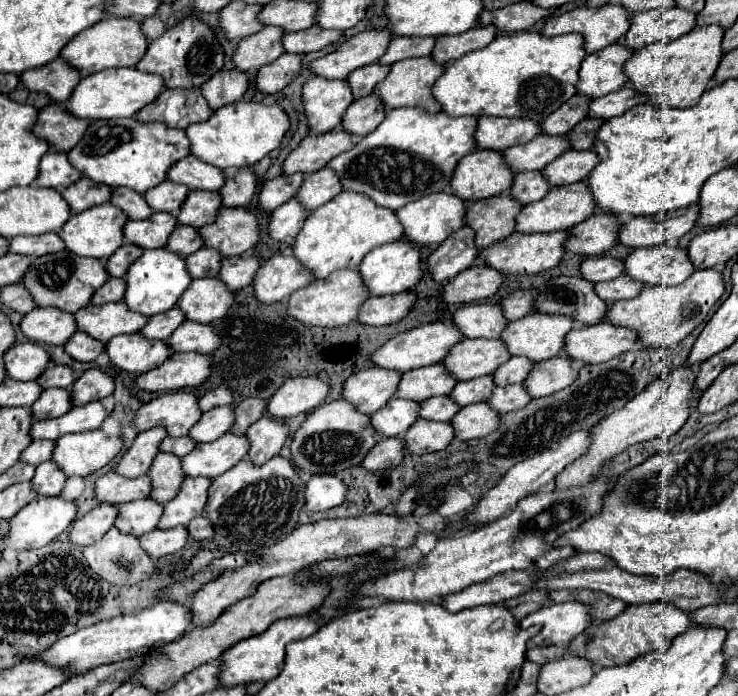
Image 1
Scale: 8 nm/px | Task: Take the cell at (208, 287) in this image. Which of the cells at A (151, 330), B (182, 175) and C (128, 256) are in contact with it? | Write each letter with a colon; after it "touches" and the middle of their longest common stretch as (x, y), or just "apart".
A: touches (182, 310)
B: apart
C: apart

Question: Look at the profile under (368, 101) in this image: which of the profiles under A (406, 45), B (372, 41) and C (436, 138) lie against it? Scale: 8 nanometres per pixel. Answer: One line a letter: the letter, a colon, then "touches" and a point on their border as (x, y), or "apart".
A: apart
B: apart
C: touches (377, 126)

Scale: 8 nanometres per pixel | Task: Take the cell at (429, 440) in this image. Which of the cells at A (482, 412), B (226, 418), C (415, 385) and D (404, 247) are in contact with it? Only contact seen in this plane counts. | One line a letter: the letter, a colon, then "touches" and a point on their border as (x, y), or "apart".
A: touches (453, 429)
B: apart
C: apart
D: apart

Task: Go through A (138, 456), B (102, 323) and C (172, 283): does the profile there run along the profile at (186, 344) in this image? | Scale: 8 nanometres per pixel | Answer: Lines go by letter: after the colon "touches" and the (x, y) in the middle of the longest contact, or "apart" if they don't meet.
A: apart
B: apart
C: apart

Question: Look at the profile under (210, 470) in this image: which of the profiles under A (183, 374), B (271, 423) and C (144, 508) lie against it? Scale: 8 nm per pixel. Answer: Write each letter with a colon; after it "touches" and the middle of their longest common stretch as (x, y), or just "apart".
A: apart
B: touches (249, 443)
C: apart

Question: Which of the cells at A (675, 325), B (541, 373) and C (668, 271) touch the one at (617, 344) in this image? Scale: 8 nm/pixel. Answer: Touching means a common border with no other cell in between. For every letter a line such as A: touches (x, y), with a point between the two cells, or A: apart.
A: touches (626, 327)
B: touches (571, 357)
C: apart

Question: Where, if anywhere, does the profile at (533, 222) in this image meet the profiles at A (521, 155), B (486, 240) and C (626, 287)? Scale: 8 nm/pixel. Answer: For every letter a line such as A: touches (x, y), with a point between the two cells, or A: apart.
A: apart
B: touches (516, 217)
C: apart

